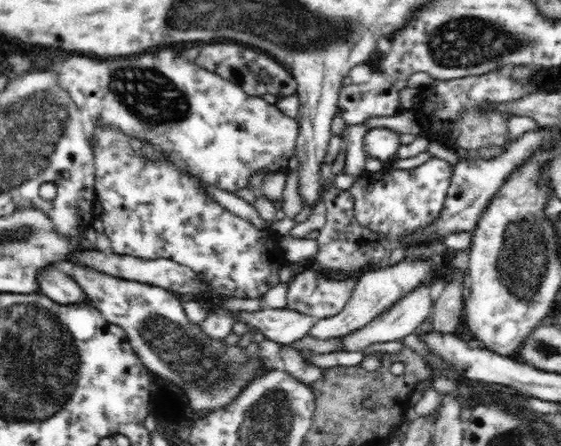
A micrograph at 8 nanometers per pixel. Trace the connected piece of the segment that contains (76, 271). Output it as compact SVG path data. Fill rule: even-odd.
M81 263L73 264L68 272L106 321L122 327L143 366L150 373L181 387L191 409L197 413L227 407L255 377L269 371L257 354L251 360L245 349L209 338L199 324L187 318L181 298L165 288L116 278Z

